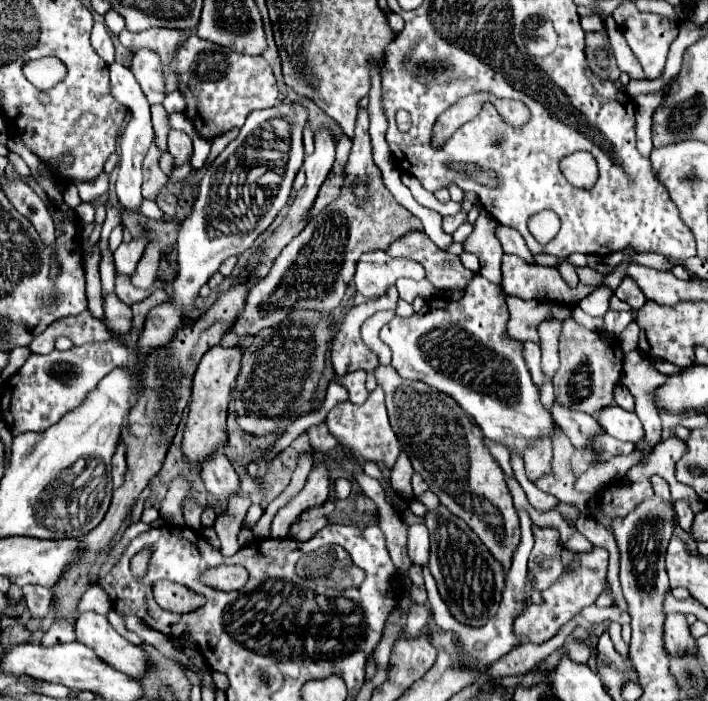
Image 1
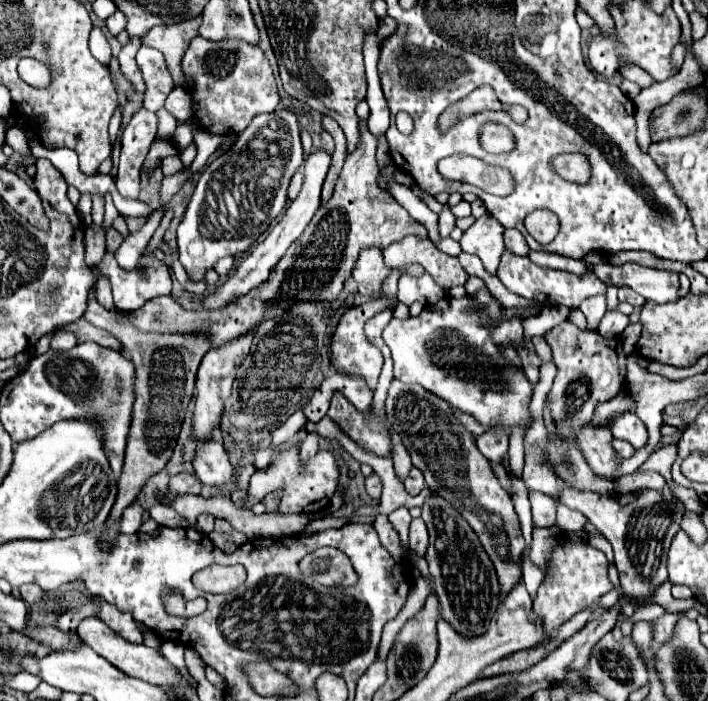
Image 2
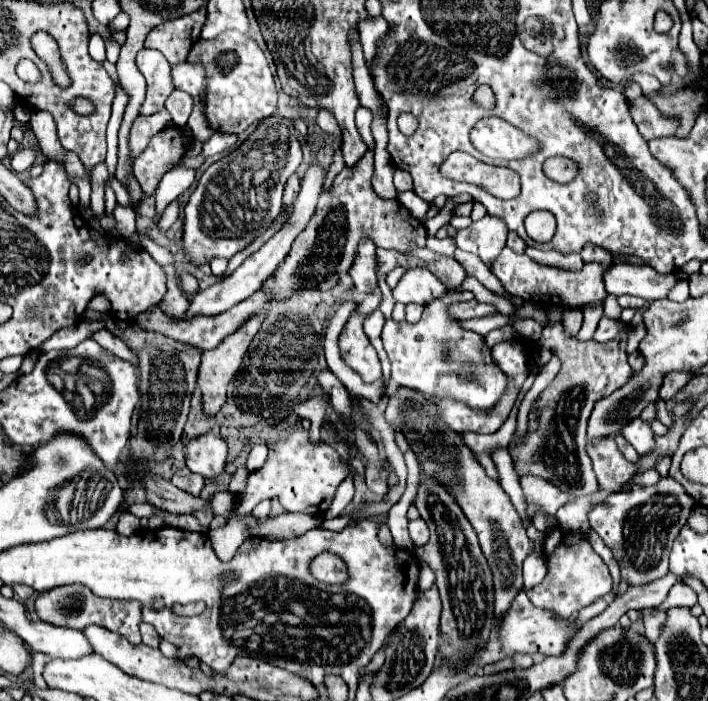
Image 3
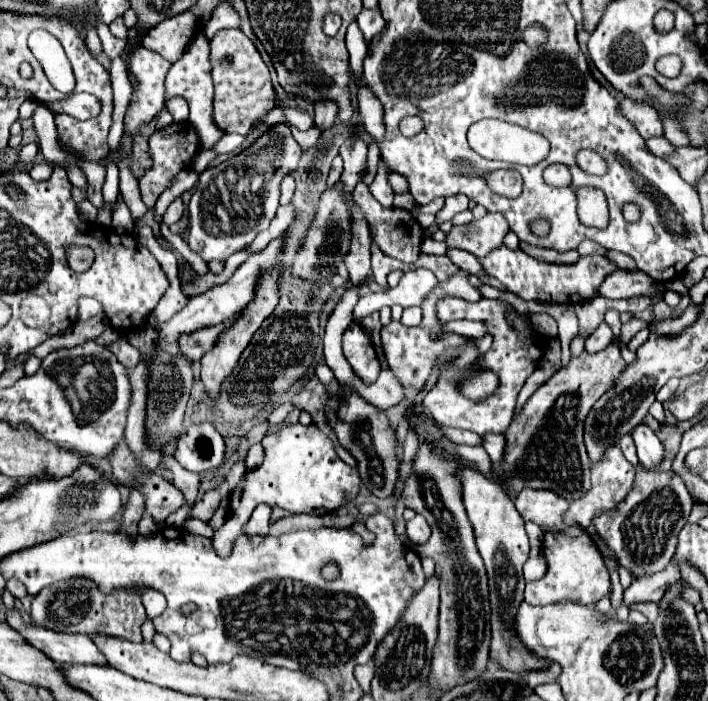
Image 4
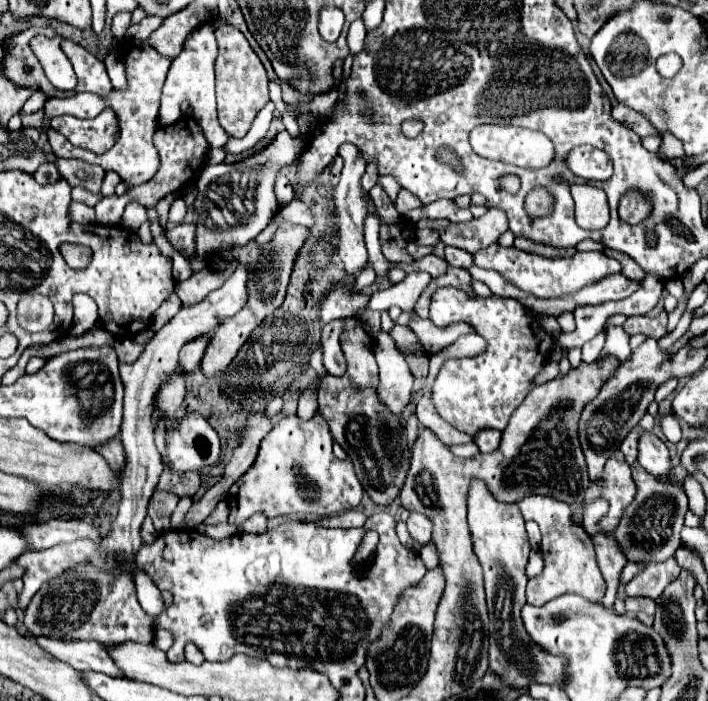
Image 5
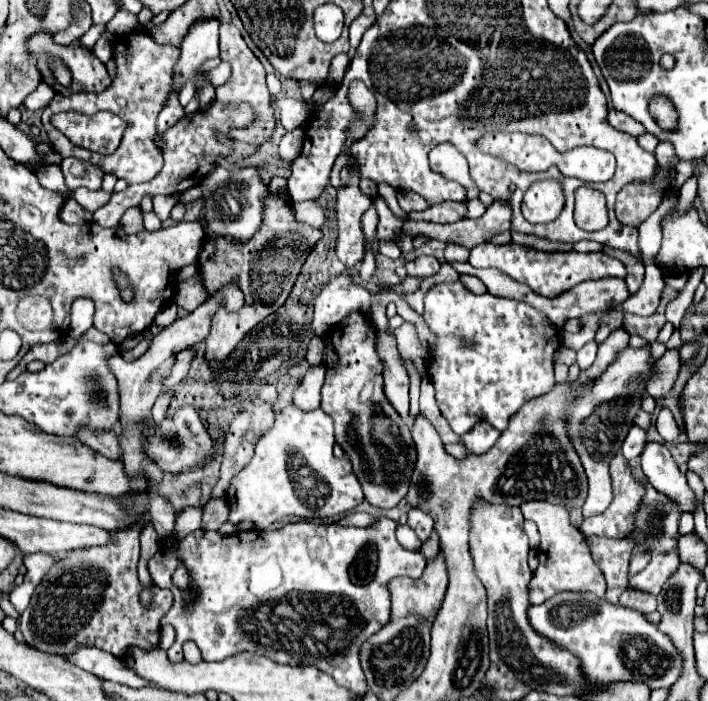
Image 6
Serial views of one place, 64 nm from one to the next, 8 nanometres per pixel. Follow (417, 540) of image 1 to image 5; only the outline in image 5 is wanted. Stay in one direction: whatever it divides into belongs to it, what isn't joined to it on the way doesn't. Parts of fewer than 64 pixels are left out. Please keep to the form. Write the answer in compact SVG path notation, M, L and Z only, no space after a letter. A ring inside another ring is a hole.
M410 512L410 518L408 518L408 530L410 534L420 542L420 544L428 544L430 542L430 534L432 534L432 522L424 516L424 514L418 514L418 512Z

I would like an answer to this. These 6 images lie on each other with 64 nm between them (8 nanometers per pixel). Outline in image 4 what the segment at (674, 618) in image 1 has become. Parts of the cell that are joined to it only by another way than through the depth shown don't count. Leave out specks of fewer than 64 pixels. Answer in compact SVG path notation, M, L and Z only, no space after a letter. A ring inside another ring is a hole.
M632 604L630 610L642 612L642 614L650 620L650 626L652 626L652 622L654 622L656 616L658 616L658 606L656 606L656 604Z

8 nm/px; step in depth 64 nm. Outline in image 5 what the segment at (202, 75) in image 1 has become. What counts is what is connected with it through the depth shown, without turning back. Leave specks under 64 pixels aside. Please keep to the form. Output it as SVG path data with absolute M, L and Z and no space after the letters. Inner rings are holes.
M222 24L216 30L218 58L216 58L216 98L218 98L218 122L234 138L244 138L256 118L256 114L270 102L268 96L268 76L260 58L250 48L244 34Z

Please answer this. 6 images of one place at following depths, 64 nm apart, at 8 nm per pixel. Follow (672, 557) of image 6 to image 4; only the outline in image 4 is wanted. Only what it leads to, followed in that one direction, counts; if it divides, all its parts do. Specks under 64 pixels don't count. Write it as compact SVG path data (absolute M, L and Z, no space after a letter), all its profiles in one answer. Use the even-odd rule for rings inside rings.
M668 564L664 572L656 572L654 576L638 576L624 590L624 602L630 606L634 602L660 602L666 588L680 580L680 570L674 564Z

